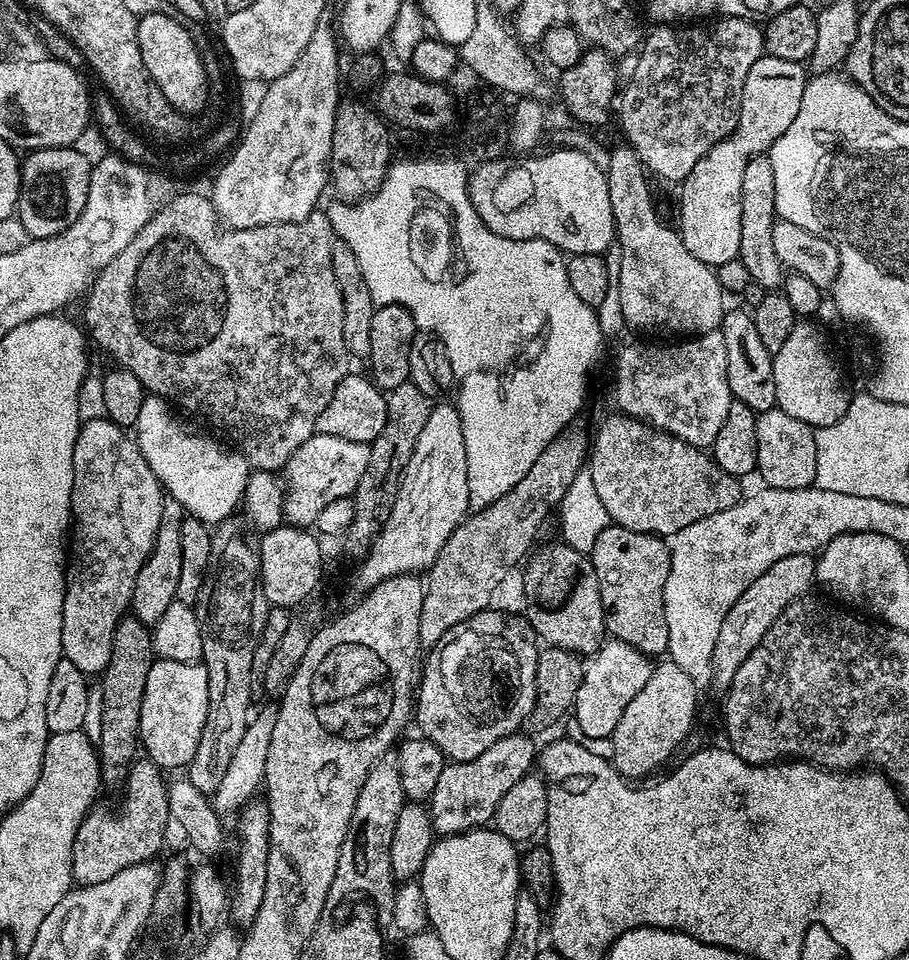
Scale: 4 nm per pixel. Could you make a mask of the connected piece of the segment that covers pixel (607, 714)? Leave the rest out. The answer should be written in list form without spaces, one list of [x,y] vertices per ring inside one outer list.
[[[611,638],[605,639],[600,649],[587,657],[582,674],[582,686],[578,686],[576,695],[574,717],[576,716],[577,726],[589,736],[589,741],[607,741],[611,737],[618,721],[622,719],[622,713],[626,711],[626,706],[630,706],[630,701],[634,699],[634,694],[638,694],[638,690],[646,686],[653,667],[653,661],[645,652]]]

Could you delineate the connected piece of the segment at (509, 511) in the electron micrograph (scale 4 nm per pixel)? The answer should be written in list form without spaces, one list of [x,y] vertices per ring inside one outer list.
[[[573,422],[542,450],[524,480],[506,490],[502,498],[465,516],[454,534],[446,538],[446,546],[438,550],[438,558],[434,558],[431,568],[426,572],[422,618],[418,618],[421,649],[430,650],[440,641],[442,634],[446,634],[446,630],[458,626],[458,622],[485,611],[491,605],[488,603],[492,595],[499,590],[508,571],[516,563],[519,565],[537,543],[536,534],[543,526],[544,519],[551,512],[553,515],[575,476],[585,467],[589,455],[590,432],[580,422]]]

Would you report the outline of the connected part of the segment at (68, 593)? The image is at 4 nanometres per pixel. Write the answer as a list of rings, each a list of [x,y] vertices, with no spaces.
[[[108,417],[88,420],[81,425],[72,461],[74,486],[71,492],[70,551],[65,569],[63,600],[63,659],[72,662],[85,675],[96,676],[103,673],[110,660],[114,630],[131,607],[134,582],[153,549],[166,496],[135,439]]]

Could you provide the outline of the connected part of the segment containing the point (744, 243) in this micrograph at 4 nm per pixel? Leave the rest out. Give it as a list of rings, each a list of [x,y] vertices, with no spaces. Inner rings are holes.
[[[766,156],[751,157],[743,171],[742,178],[742,231],[739,239],[739,257],[748,268],[751,281],[764,288],[765,291],[777,291],[783,285],[784,267],[775,253],[773,226],[777,219],[776,199],[774,198],[774,172]]]

